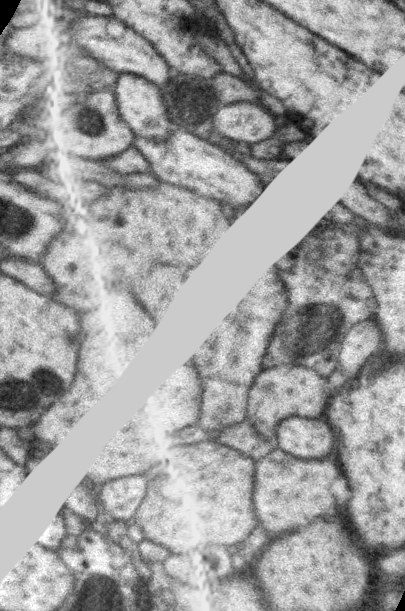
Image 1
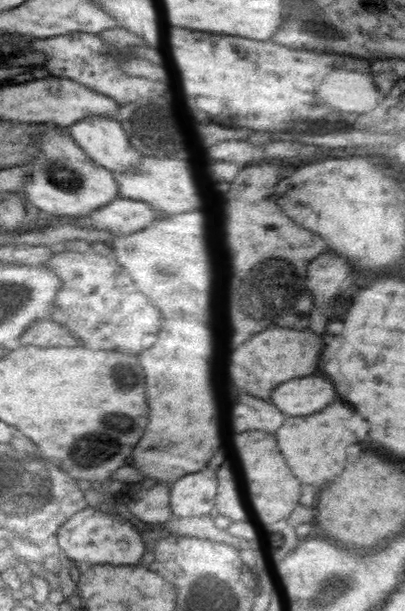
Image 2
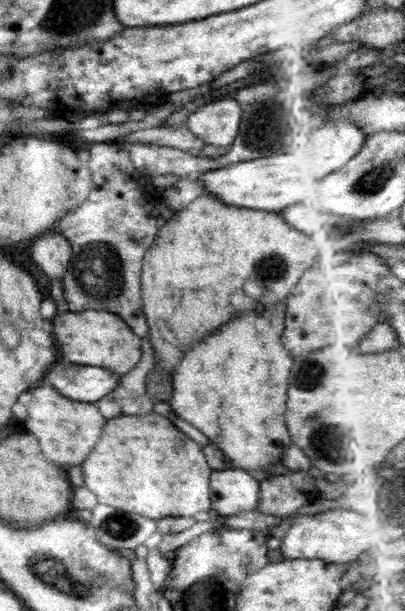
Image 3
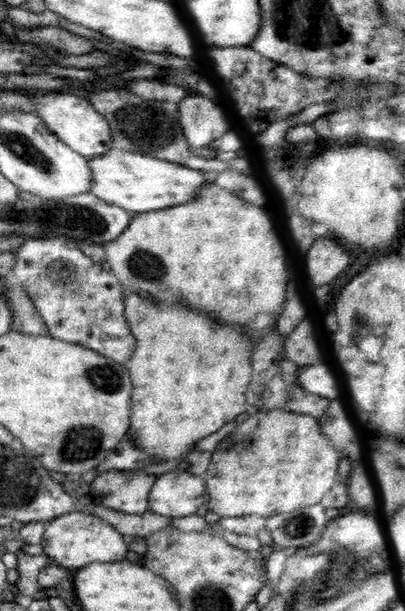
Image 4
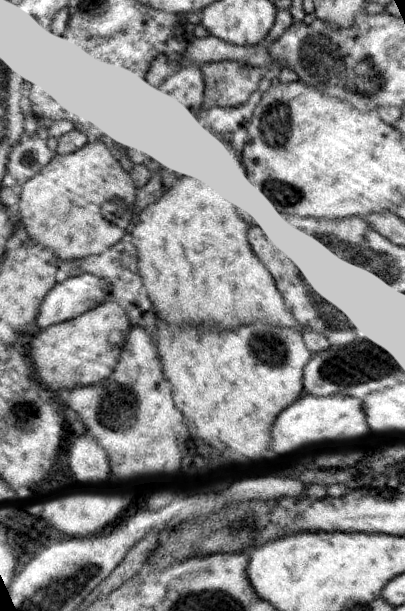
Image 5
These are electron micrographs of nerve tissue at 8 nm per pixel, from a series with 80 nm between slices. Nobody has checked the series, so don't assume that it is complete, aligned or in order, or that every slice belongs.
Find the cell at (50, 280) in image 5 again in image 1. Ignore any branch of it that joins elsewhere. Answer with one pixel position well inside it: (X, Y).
(289, 492)

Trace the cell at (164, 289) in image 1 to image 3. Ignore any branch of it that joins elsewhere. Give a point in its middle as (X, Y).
(211, 261)

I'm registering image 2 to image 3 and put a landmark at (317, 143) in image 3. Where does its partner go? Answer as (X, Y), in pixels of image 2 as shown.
(109, 129)

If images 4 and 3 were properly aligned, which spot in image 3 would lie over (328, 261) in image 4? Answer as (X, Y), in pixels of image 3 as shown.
(50, 243)

